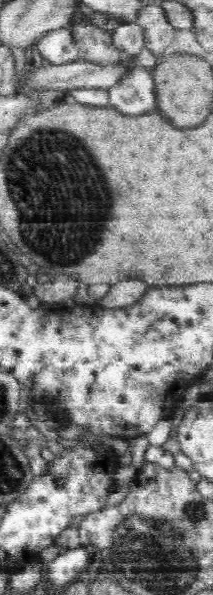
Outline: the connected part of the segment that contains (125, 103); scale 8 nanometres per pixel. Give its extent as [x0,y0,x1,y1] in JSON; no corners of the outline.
[109,67,156,116]

